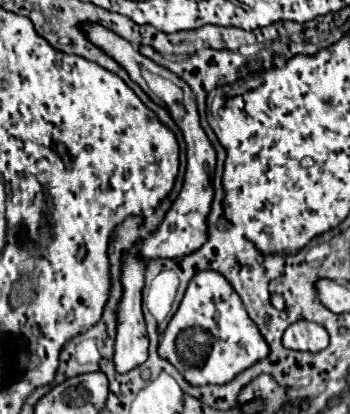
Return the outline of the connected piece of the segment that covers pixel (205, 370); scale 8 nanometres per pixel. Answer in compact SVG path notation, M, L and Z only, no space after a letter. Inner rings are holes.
M200 272L190 280L182 302L162 336L158 354L168 360L188 384L222 386L258 360L264 360L270 354L270 346L226 278L218 272Z

